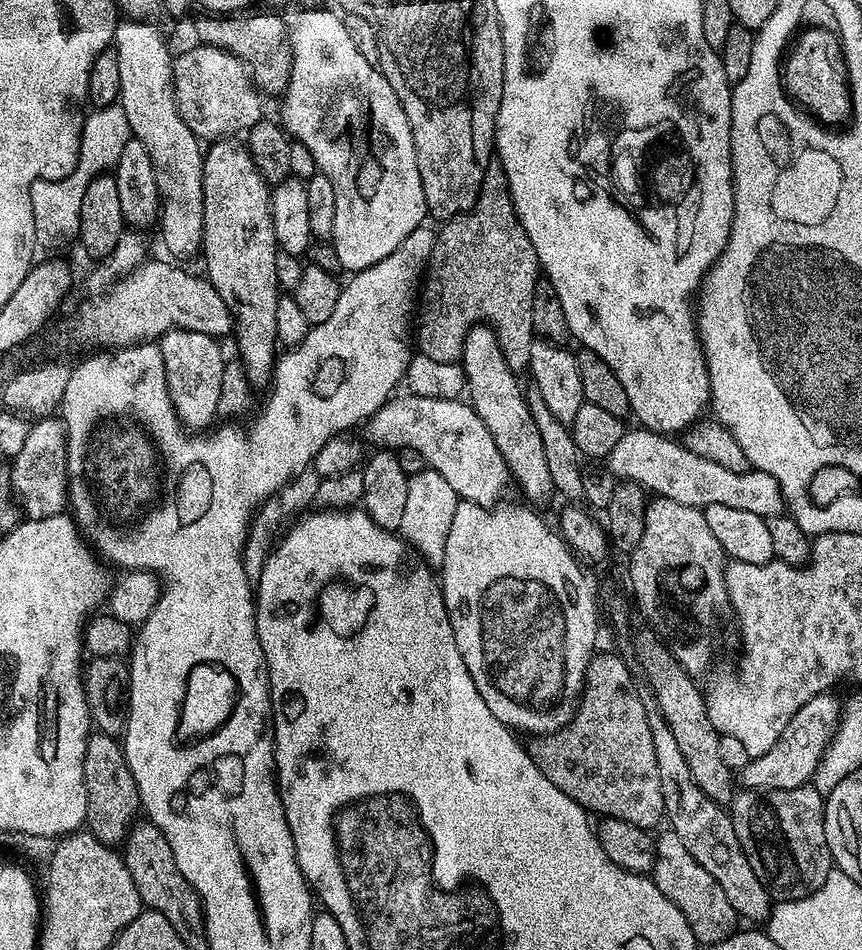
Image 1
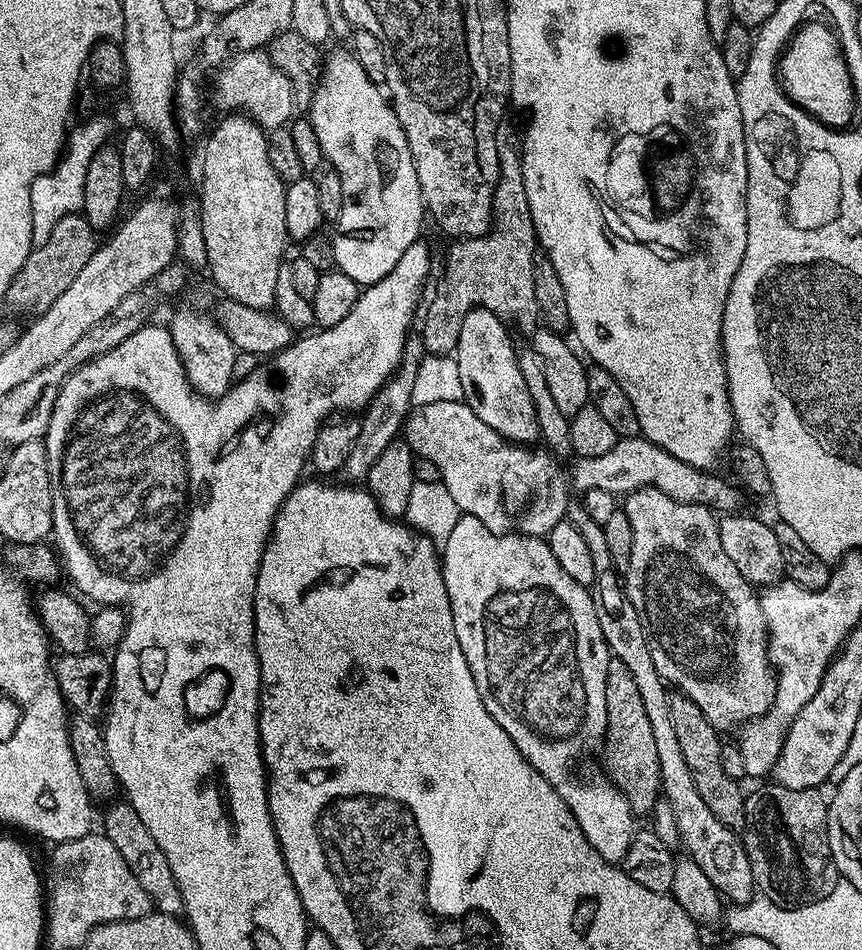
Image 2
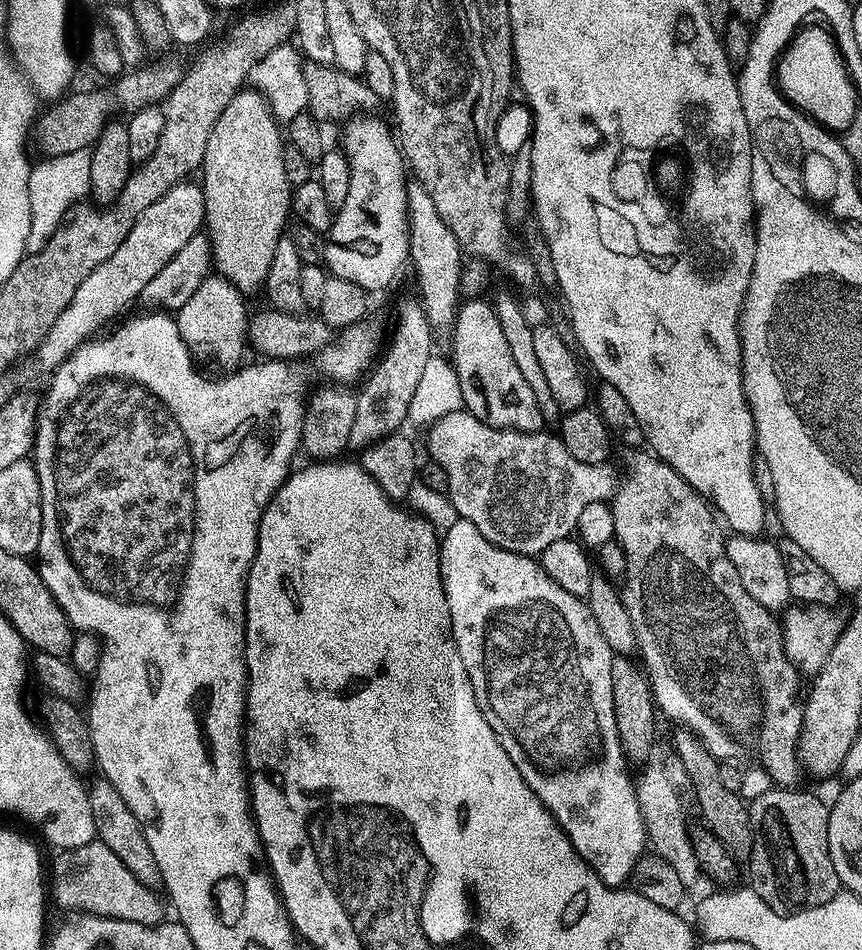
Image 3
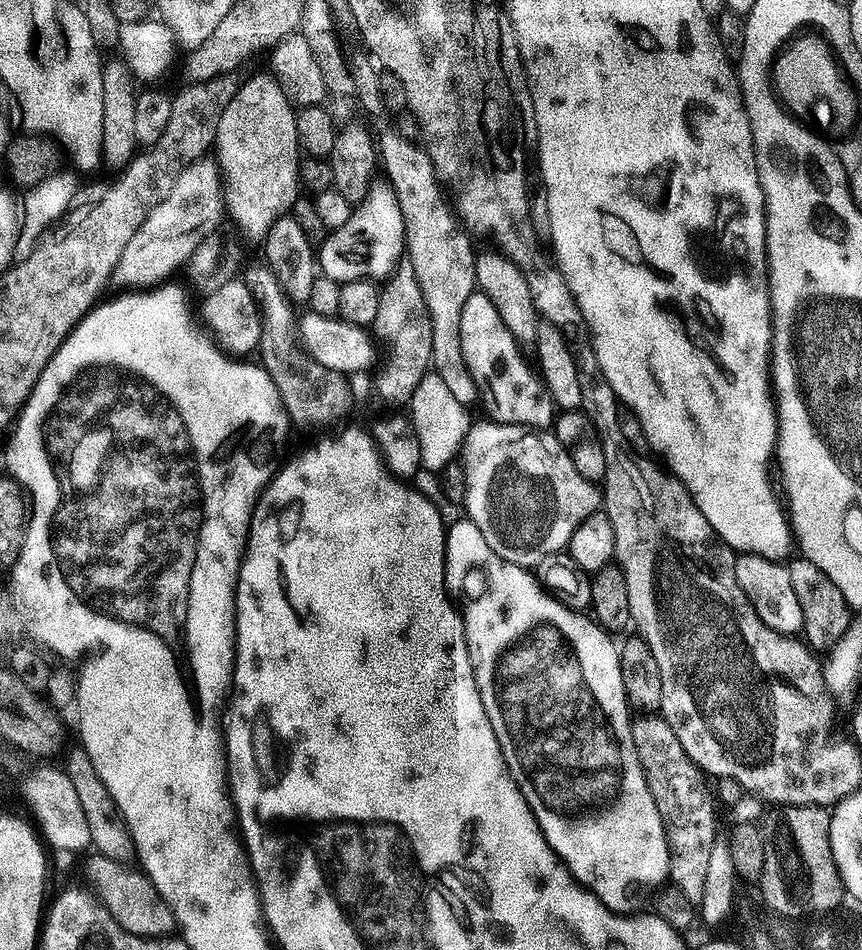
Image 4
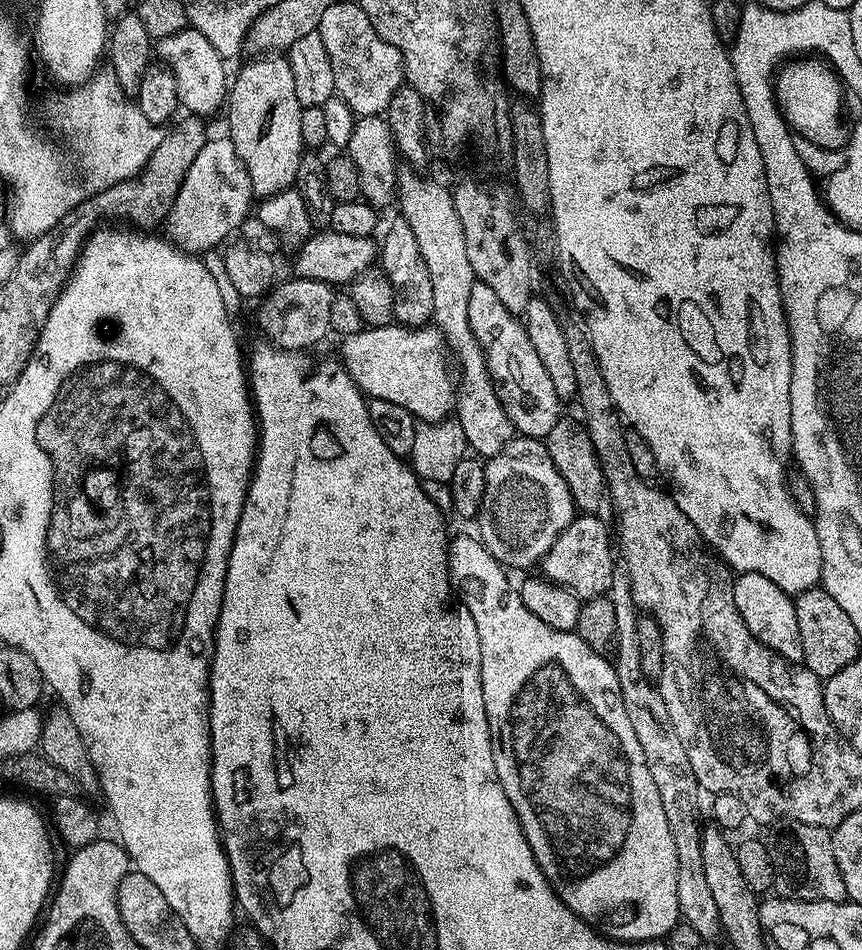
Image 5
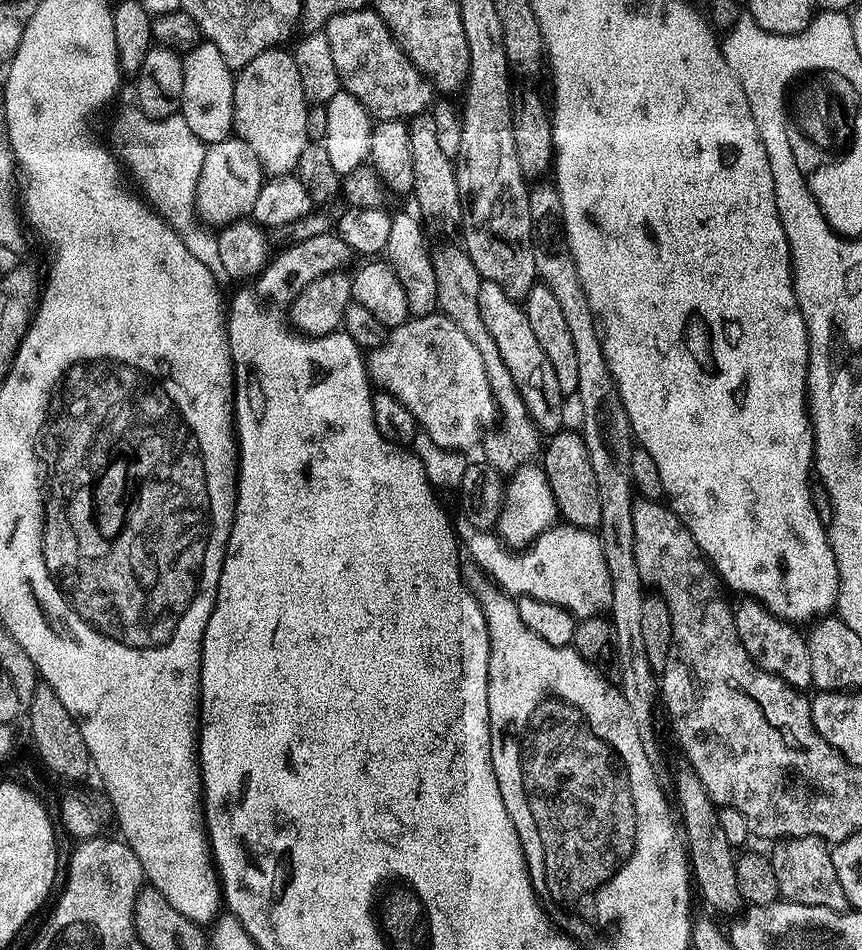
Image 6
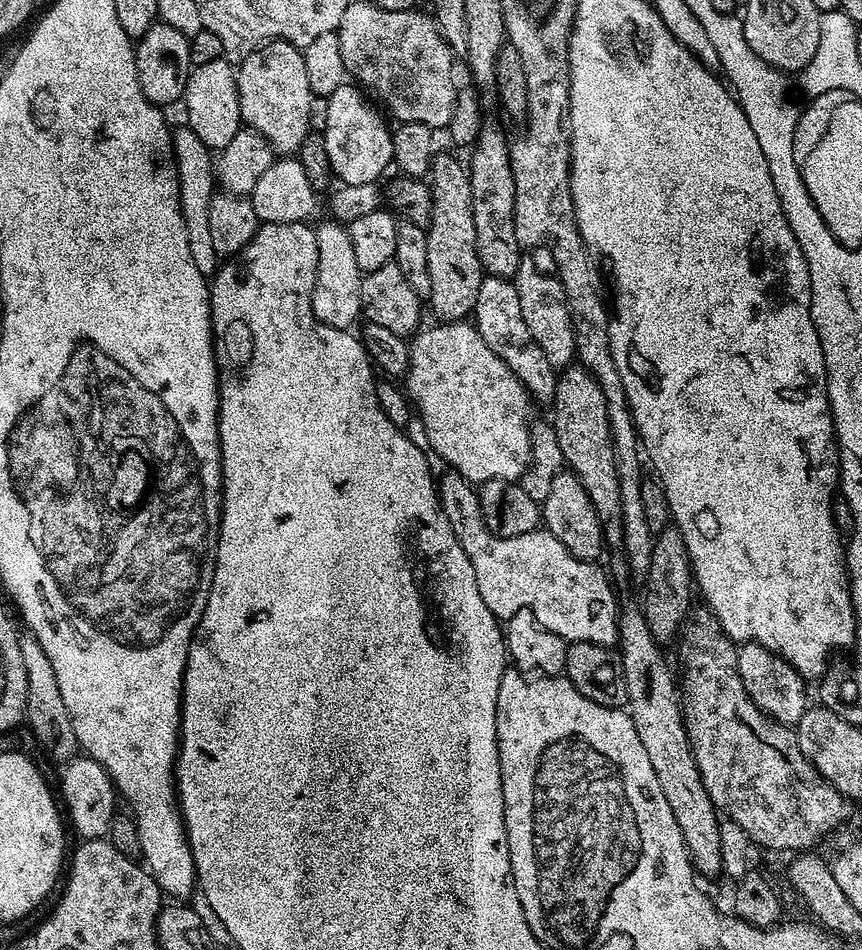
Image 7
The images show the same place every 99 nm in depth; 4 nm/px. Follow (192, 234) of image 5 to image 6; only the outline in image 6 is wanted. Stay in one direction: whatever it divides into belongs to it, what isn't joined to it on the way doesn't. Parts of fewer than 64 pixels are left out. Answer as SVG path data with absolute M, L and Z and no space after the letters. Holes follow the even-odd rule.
M229 138L217 144L209 144L204 150L196 208L201 217L212 226L223 226L233 220L243 219L251 213L258 198L258 190L262 190L265 179L266 173L258 162L258 154L254 154L245 140Z

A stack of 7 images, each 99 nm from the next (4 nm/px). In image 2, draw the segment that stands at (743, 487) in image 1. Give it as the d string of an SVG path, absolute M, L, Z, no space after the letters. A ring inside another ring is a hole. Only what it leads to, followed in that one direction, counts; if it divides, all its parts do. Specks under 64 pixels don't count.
M641 435L617 439L606 454L598 454L598 458L583 458L579 463L576 484L580 490L597 488L613 494L627 494L639 488L657 488L678 502L704 504L720 514L728 514L735 509L732 507L736 504L736 492L722 477L712 476L716 474L682 462Z

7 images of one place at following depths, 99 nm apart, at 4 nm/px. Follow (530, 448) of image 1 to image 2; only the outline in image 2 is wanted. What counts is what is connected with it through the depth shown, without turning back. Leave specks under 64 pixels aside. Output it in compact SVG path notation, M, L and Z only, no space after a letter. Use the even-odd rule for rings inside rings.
M471 308L462 322L454 357L464 391L463 401L470 406L470 410L474 410L474 414L478 414L478 418L482 418L482 422L486 422L486 426L490 426L490 430L497 432L503 440L511 440L521 446L532 446L540 440L538 414L534 414L534 402L530 402L530 394L522 378L518 348L512 345L511 335L513 333L509 325L499 320L490 310Z

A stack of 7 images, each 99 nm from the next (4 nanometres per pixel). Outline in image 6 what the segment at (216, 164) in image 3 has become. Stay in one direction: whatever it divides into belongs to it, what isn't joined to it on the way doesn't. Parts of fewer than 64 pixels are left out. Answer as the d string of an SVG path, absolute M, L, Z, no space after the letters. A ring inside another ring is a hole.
M283 47L267 48L258 58L254 58L244 68L235 73L234 86L234 118L232 126L235 135L252 147L254 154L258 154L258 162L264 167L269 177L286 176L295 173L298 166L298 157L309 144L306 118L308 117L309 103L304 99L302 78L298 75L296 57L291 51L283 52Z

